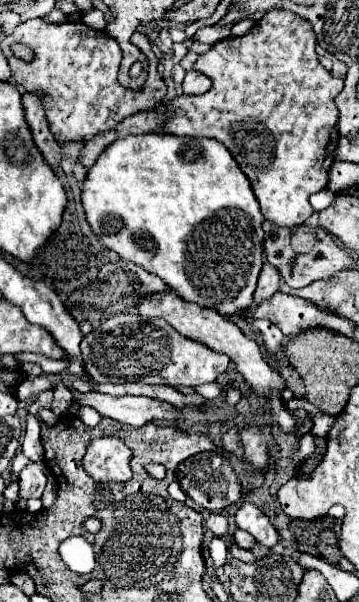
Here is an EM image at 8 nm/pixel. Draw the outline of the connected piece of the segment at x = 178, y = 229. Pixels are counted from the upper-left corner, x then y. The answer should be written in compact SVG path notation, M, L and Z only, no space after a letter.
M167 132L121 138L89 168L81 200L103 246L163 278L177 296L205 308L211 306L223 316L241 314L253 306L253 292L263 266L263 214L253 188L225 144Z

